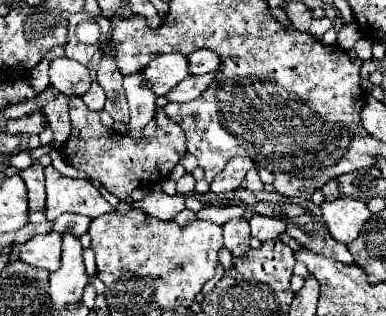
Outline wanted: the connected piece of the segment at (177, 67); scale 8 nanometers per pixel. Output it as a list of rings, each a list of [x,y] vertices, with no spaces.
[[[165,54],[161,58],[155,58],[143,70],[143,74],[145,74],[147,86],[157,96],[163,96],[189,76],[189,60],[183,54]]]

